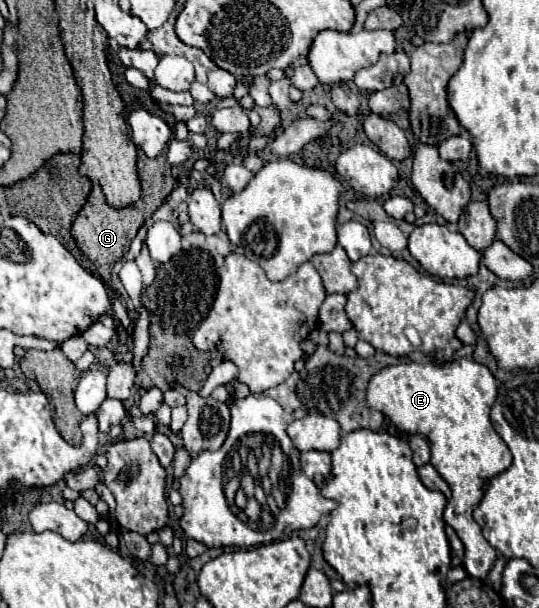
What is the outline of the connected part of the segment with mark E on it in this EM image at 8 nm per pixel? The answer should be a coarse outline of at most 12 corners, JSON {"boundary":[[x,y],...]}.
{"boundary":[[459,358],[387,366],[367,406],[421,434],[451,486],[467,574],[497,554],[473,510],[513,460],[497,380]]}

